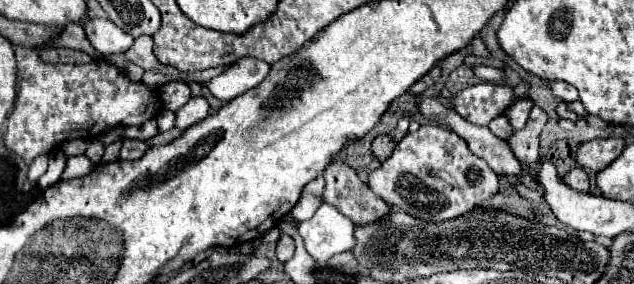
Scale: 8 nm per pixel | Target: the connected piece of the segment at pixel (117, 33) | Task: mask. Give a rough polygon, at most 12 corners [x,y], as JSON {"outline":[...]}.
{"outline":[[88,19],[84,31],[102,55],[124,53],[132,35],[110,19]]}

